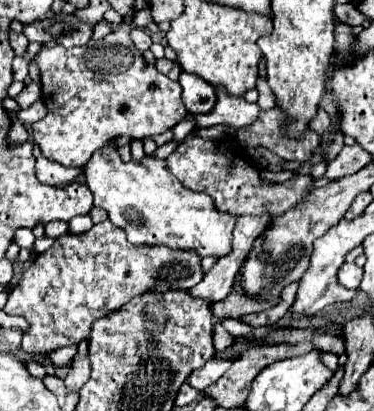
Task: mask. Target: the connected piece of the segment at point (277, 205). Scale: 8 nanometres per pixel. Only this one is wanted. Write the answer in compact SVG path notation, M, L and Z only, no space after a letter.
M189 135L169 157L167 169L177 177L187 189L209 193L219 211L233 215L283 215L285 211L297 207L309 191L313 189L311 175L299 175L285 183L271 183L261 179L261 169L249 163L245 149L237 139L203 139L199 135Z

